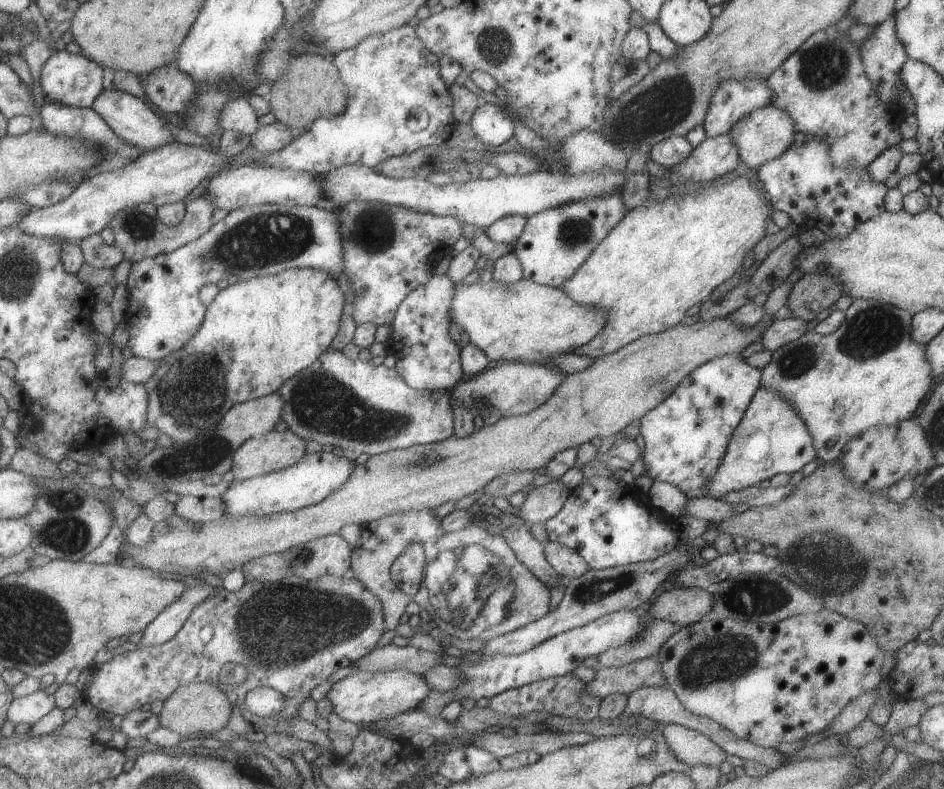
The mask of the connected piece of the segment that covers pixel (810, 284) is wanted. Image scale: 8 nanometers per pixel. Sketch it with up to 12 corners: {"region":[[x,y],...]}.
{"region":[[802,274],[783,313],[808,323],[835,304],[841,288],[830,276]]}

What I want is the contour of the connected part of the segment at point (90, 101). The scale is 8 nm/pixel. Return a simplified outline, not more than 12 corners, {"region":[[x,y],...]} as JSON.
{"region":[[53,52],[41,68],[44,97],[93,107],[103,66],[87,55]]}

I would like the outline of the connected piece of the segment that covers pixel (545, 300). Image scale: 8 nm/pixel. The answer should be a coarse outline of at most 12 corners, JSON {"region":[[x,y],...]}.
{"region":[[527,279],[454,284],[450,322],[489,361],[549,364],[606,322]]}

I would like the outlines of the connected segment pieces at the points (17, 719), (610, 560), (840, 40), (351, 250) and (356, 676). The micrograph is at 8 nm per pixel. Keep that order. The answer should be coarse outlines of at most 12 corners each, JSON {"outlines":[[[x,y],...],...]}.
{"outlines":[[[42,690],[14,700],[9,719],[33,726],[56,708]],[[583,479],[545,522],[589,569],[675,547],[635,486]],[[833,25],[766,78],[796,133],[863,169],[902,140],[895,106]],[[351,201],[333,212],[356,325],[390,324],[464,224]],[[358,670],[332,684],[332,713],[354,724],[414,710],[421,674]]]}

